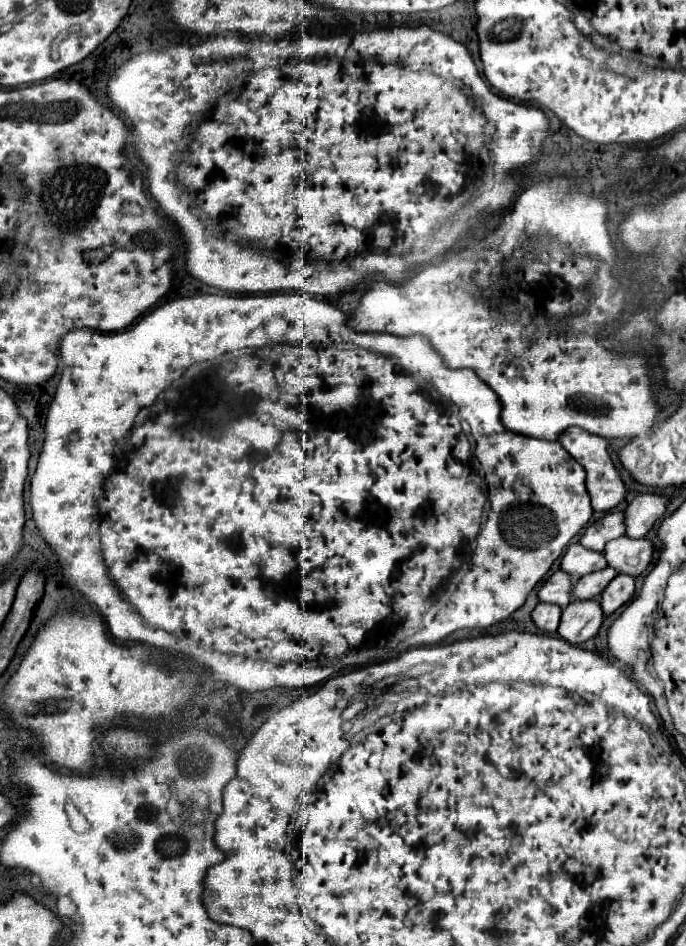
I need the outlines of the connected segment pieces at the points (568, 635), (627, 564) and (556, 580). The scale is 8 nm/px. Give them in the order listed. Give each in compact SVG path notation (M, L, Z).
M597 600L571 602L563 614L557 628L559 636L571 644L583 644L593 638L603 622L603 610Z
M621 536L605 546L603 556L607 560L607 566L611 566L617 574L639 576L651 564L653 552L655 552L653 542L645 538L629 540L627 536Z
M557 570L539 588L539 592L537 592L539 602L549 602L549 604L557 604L557 606L565 608L571 602L571 586L573 586L573 582L571 582L569 574Z

